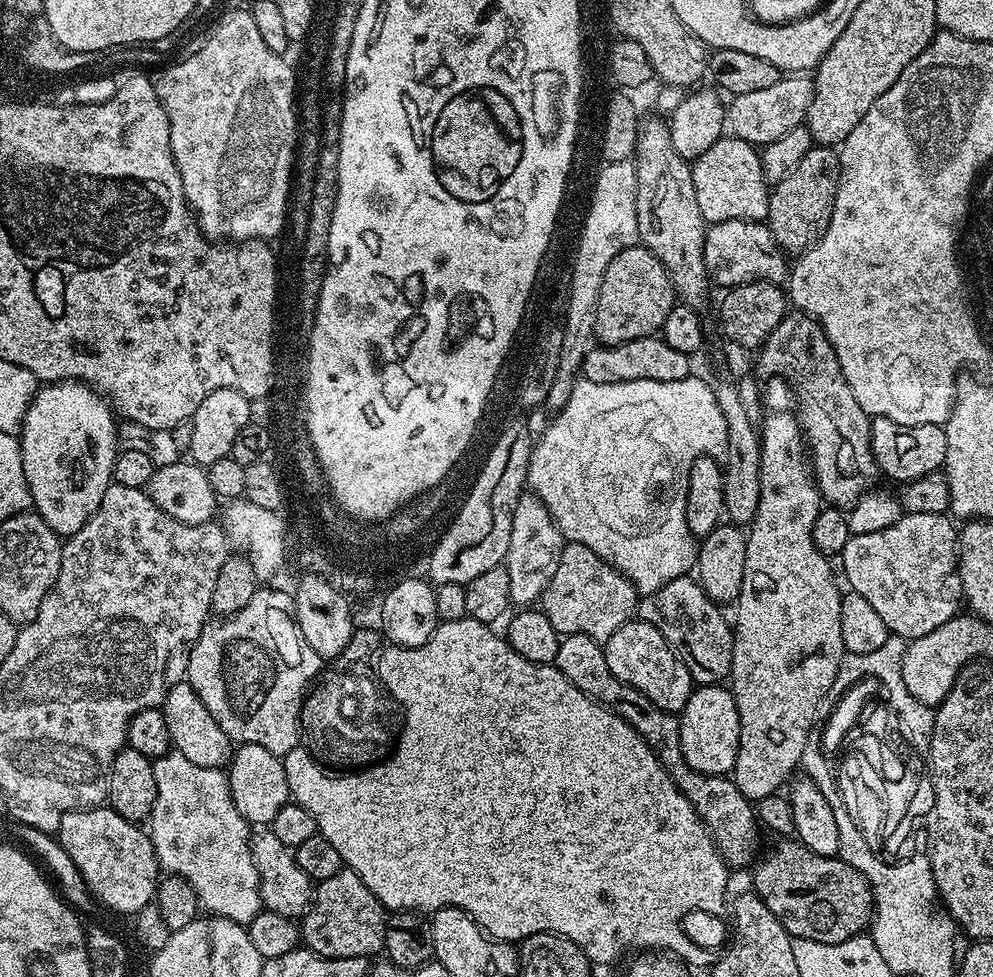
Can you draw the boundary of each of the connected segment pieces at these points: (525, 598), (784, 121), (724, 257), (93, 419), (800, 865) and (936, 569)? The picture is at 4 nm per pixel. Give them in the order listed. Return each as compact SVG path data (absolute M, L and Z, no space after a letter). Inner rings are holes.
M532 492L521 493L511 528L510 546L504 563L510 575L510 594L515 605L530 606L534 600L539 601L543 597L550 578L558 568L566 541L545 504Z
M788 74L766 90L753 90L750 94L732 96L726 108L726 124L731 135L748 144L763 146L782 138L782 134L789 130L801 127L812 101L812 86L813 81L807 75Z
M727 220L717 224L708 224L704 233L704 261L709 281L713 285L721 284L721 289L736 288L740 284L749 284L755 280L768 280L772 284L783 285L790 275L790 264L786 253L778 246L767 223L759 220Z
M49 383L32 397L18 439L31 507L59 537L73 536L96 513L102 494L106 494L108 485L113 483L112 467L116 465L118 451L118 420L109 401L87 384Z
M788 838L762 860L755 865L751 887L770 906L789 936L837 944L861 935L871 925L874 897L870 882L839 855L819 856Z
M904 514L888 529L876 530L874 533L851 535L842 553L844 576L848 579L848 588L856 592L870 606L874 606L886 622L889 633L899 636L901 640L911 641L930 633L935 627L950 622L958 615L962 596L954 583L954 573L958 568L958 528L944 514Z

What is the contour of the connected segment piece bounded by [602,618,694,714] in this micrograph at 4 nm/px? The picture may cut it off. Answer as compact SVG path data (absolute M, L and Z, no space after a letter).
M639 618L627 620L622 626L618 626L618 630L614 630L609 640L603 641L602 647L606 654L606 666L610 666L610 674L614 674L614 678L634 686L634 690L646 694L646 698L662 706L662 710L677 714L684 711L694 687L692 675L676 657L666 638L662 638L658 630L654 630L654 626Z

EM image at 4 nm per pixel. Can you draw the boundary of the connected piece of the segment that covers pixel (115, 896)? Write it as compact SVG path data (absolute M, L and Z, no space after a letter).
M97 806L94 808L77 808L74 812L67 812L60 823L58 841L65 848L66 854L73 859L74 866L80 871L81 878L88 885L89 893L95 895L108 908L116 912L134 914L142 910L147 904L153 903L158 883L158 865L156 851L152 845L151 835L144 832L135 820L122 818L111 806Z

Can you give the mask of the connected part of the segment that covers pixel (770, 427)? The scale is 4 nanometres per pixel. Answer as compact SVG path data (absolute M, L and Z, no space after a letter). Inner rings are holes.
M774 412L774 415L768 417L763 426L760 426L760 439L760 501L758 502L756 516L746 532L745 572L742 574L741 590L734 601L736 620L734 616L732 675L730 677L730 691L738 706L738 714L742 721L740 741L738 742L738 758L734 762L730 778L736 783L738 790L742 790L745 798L753 802L766 798L775 792L780 792L789 783L790 775L788 776L788 774L795 768L796 764L798 766L803 761L806 755L804 747L808 744L808 735L812 732L812 723L816 720L816 711L819 710L820 703L825 703L830 686L836 675L841 671L840 663L846 655L840 626L842 592L836 589L836 580L832 577L831 566L828 565L829 557L821 553L812 540L812 527L815 524L816 516L822 509L822 497L816 491L816 481L810 471L809 461L806 459L806 445L795 417L786 412Z

